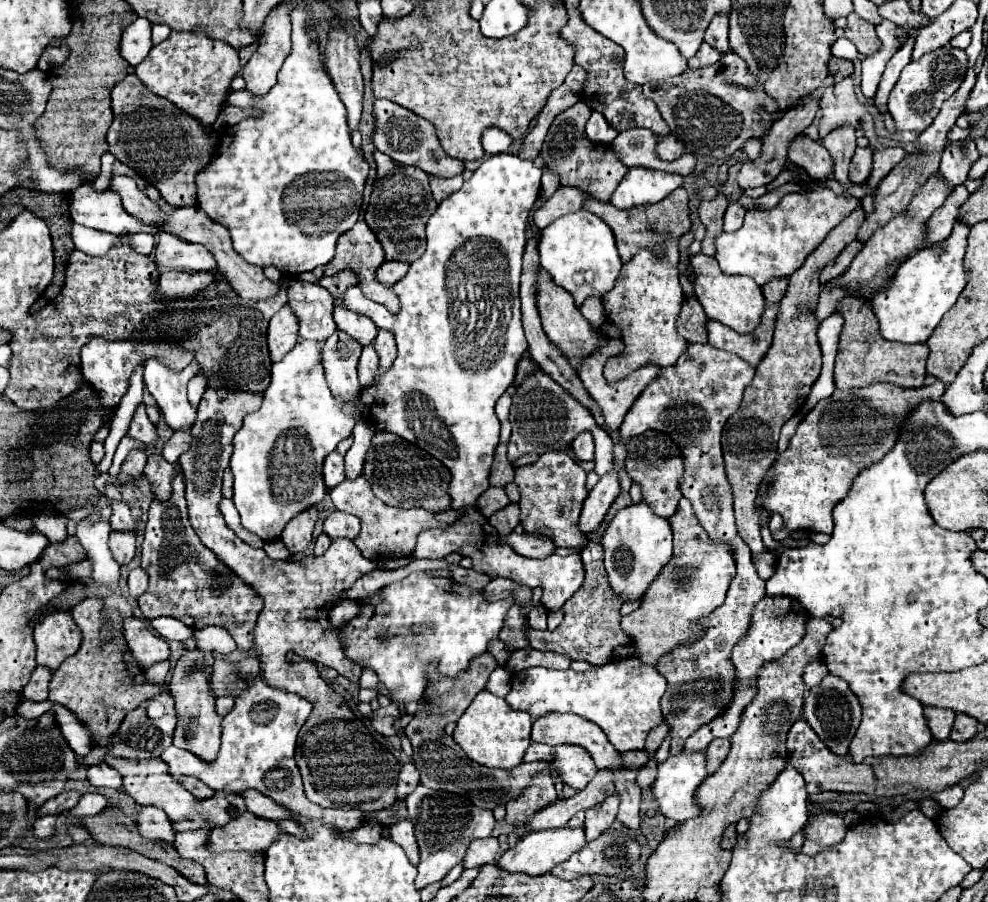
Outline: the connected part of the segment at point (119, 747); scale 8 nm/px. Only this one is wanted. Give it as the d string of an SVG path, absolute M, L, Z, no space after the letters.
M168 691L156 695L150 701L144 701L138 709L134 709L132 713L126 715L126 719L122 721L118 733L112 737L112 745L110 747L94 747L84 759L84 765L98 765L102 761L102 757L110 751L116 757L126 757L126 759L156 759L162 755L162 751L166 747L172 745L172 735L174 735L174 727L176 727L176 707L174 707L174 699Z

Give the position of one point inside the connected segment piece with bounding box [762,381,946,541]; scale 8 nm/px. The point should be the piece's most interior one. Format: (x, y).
(848, 431)

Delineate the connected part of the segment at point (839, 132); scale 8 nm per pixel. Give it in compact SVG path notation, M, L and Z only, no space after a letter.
M836 127L822 139L822 145L830 151L830 157L834 159L834 179L840 181L842 185L850 185L848 165L854 155L854 149L856 149L854 129L852 127Z

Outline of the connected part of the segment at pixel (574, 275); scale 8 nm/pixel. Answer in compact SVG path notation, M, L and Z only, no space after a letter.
M582 209L578 213L556 219L540 235L542 239L538 243L538 251L542 269L546 269L552 279L574 297L578 309L588 297L602 297L614 287L614 281L622 267L622 259L616 251L610 227L602 223L600 217Z

